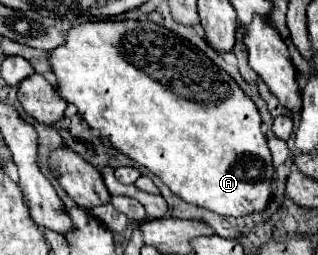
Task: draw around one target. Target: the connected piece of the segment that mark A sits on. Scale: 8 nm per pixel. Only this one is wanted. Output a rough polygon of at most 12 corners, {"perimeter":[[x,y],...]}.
{"perimeter":[[87,21],[59,97],[183,201],[263,211],[259,111],[153,21]]}

